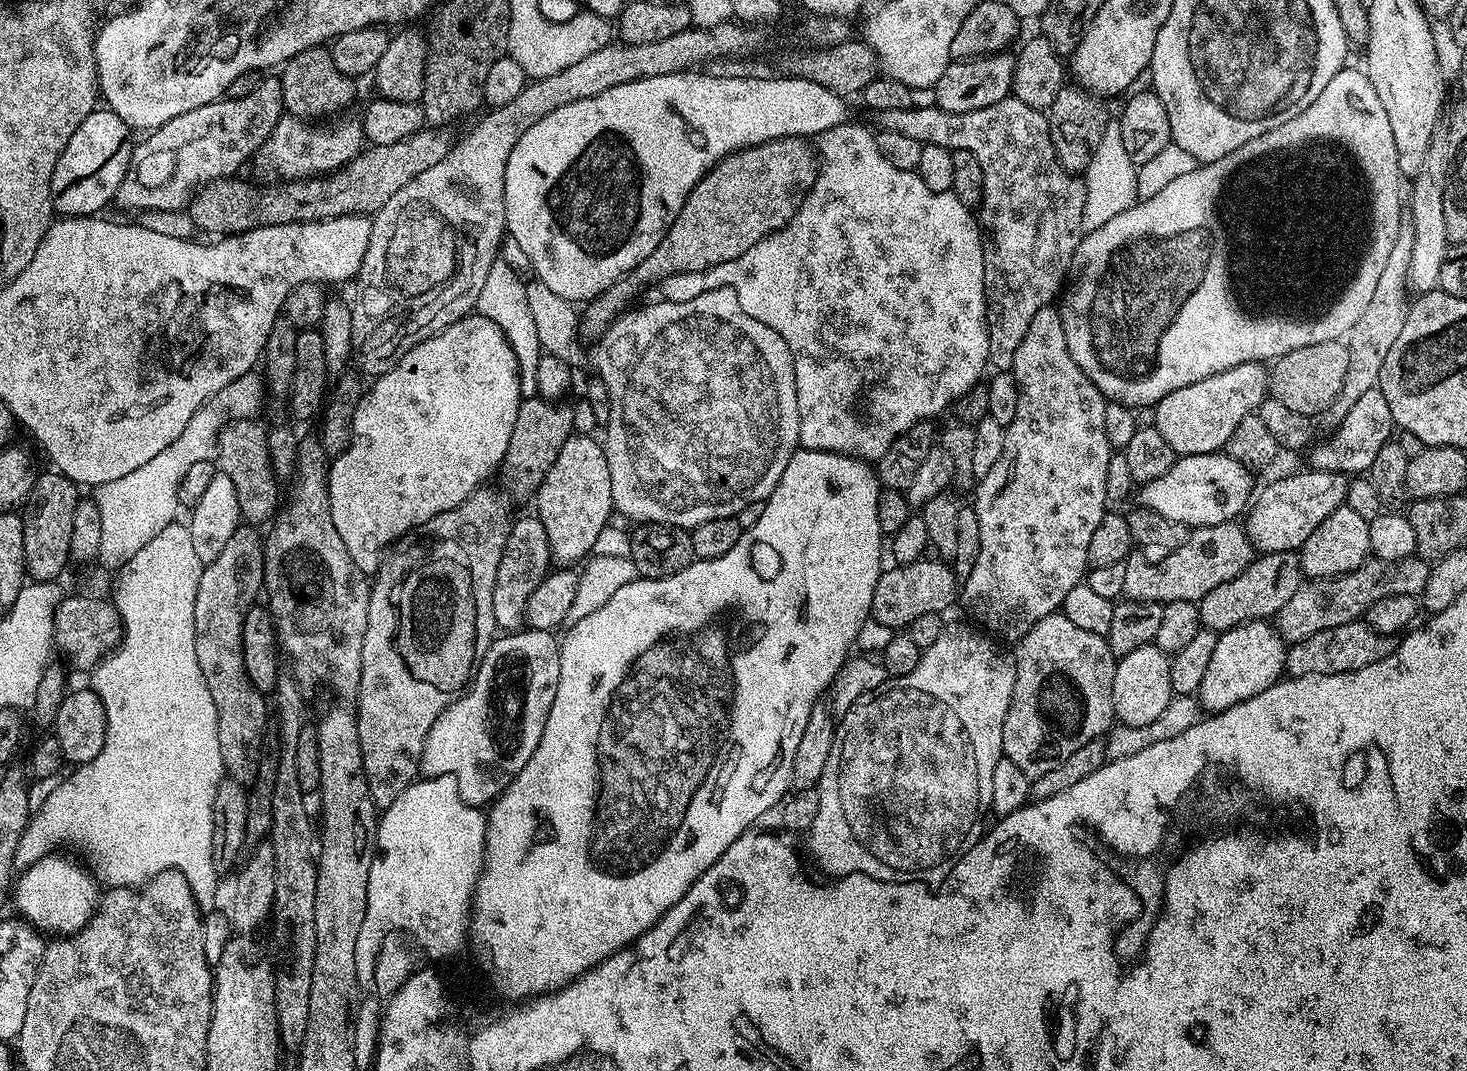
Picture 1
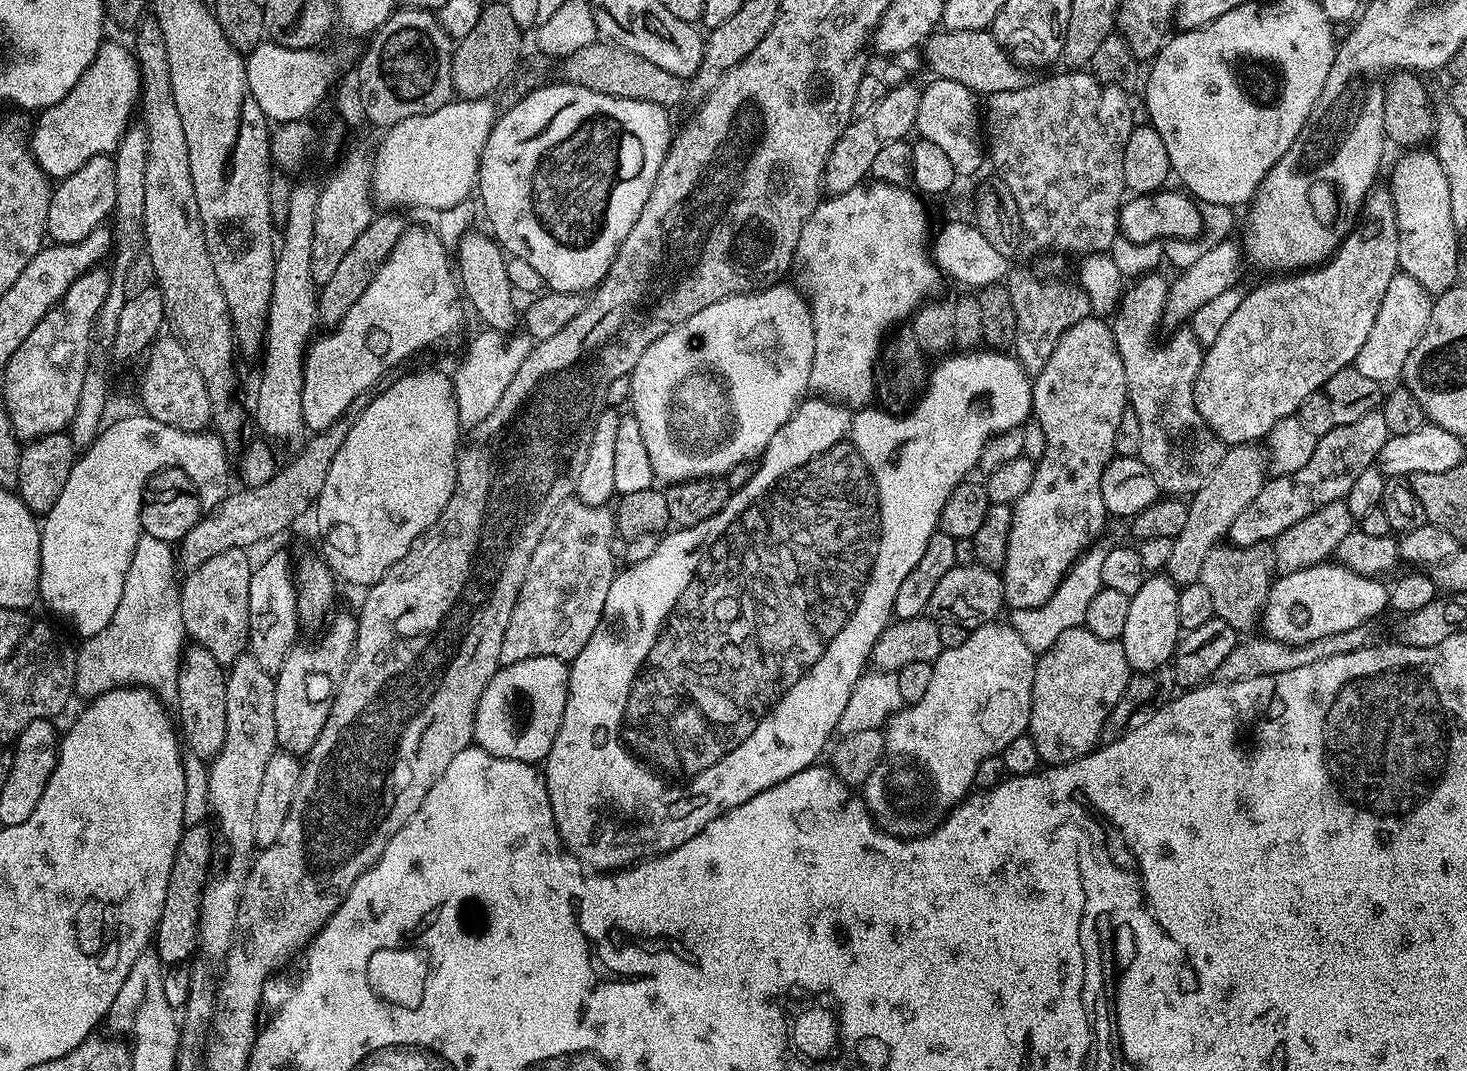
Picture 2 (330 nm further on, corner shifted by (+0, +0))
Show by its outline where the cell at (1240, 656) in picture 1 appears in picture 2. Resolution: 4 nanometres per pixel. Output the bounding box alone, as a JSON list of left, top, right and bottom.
[1263,562,1389,644]

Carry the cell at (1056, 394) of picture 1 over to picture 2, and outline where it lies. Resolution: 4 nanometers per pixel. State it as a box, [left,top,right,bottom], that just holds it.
[1002,315,1129,609]

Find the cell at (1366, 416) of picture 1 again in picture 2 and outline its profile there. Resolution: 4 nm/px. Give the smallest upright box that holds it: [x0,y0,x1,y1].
[1227,410,1389,548]

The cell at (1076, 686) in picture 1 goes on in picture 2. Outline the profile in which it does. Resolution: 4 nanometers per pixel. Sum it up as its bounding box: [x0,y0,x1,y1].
[1027,627,1130,765]

